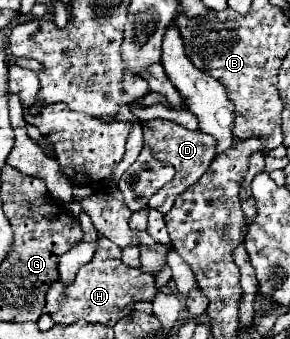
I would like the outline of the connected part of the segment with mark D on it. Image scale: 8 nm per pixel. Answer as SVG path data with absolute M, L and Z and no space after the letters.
M159 118L143 122L143 142L147 148L151 148L153 156L157 156L161 164L171 164L175 168L175 178L167 182L159 192L155 192L149 200L149 208L155 208L161 214L167 214L175 204L175 198L183 194L189 186L193 186L207 172L209 164L215 158L215 142L213 142L213 136L209 134L203 134L199 130L187 130L175 122L159 120Z

